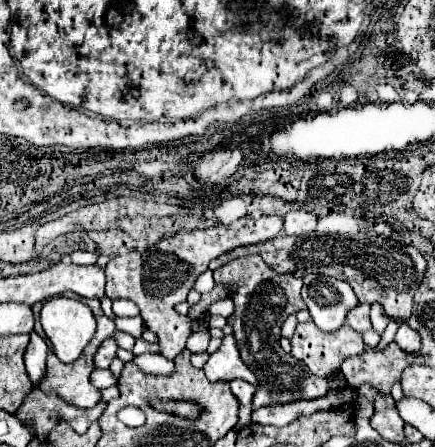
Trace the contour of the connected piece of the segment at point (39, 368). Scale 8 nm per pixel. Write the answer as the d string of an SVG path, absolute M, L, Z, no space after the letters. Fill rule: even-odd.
M31 331L29 335L31 335L31 341L25 351L25 367L27 367L31 383L39 387L41 379L45 377L48 347L45 340L35 331Z

